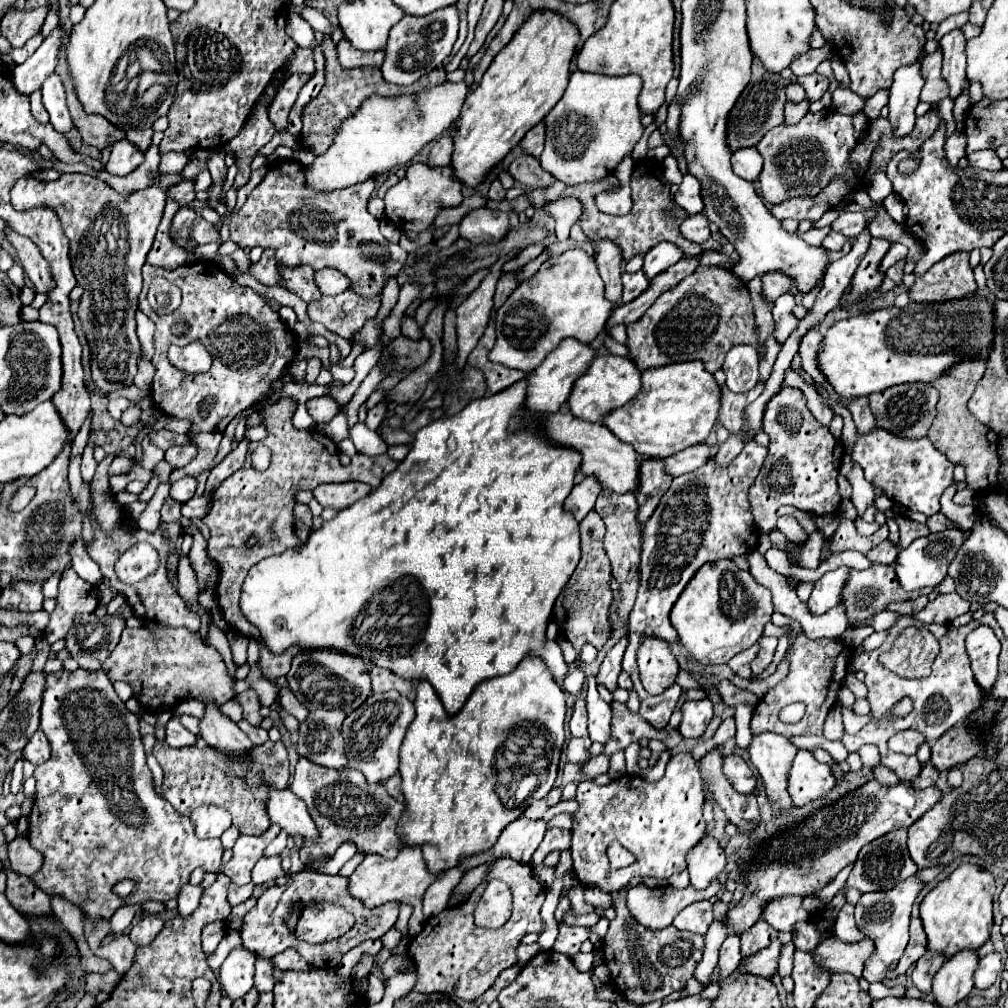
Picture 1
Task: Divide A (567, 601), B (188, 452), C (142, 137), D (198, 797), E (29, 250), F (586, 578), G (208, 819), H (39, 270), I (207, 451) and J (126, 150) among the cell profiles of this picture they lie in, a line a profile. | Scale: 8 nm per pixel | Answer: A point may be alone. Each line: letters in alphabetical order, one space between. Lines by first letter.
A F
B
C
D
E H
G
I
J

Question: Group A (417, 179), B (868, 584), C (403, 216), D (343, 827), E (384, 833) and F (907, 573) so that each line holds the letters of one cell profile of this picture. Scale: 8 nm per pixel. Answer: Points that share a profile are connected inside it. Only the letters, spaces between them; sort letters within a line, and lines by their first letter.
A C
B
D E
F

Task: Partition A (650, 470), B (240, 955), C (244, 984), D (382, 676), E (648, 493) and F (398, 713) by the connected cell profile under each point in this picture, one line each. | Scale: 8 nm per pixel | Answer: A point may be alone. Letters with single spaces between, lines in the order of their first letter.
A E
B C
D
F

